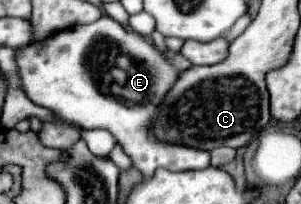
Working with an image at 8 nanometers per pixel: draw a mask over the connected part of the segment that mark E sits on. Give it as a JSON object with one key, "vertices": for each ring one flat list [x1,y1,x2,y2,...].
{"vertices":[[111,16,93,24,73,26,43,42,17,50,17,68,23,90,37,106,49,108,59,118,85,130,107,128,133,160,133,166,151,178,157,168,173,172,203,170,209,166,209,152,187,146,161,144,147,138,149,118,177,78,177,70,143,36,125,30]]}

